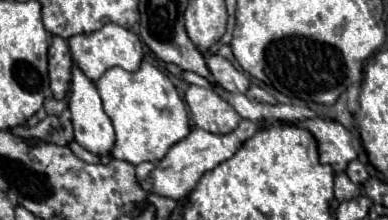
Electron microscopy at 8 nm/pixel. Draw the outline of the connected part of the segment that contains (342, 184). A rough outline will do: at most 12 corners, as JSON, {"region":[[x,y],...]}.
{"region":[[347,174],[335,176],[335,198],[339,202],[363,194]]}

